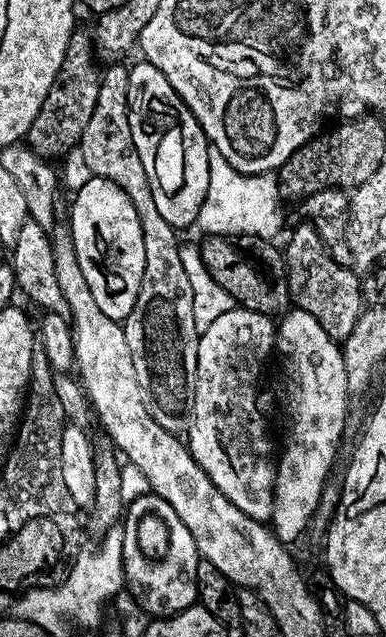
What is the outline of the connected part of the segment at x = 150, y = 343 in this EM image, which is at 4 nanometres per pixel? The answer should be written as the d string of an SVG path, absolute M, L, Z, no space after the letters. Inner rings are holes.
M120 64L109 65L112 67L100 75L98 104L94 104L94 116L90 116L86 132L82 132L79 147L90 174L118 184L118 188L130 196L130 204L134 204L134 212L138 212L140 217L146 268L134 308L122 323L124 339L130 348L136 379L144 393L144 401L148 403L150 416L154 416L156 423L166 428L166 432L184 436L192 427L198 368L200 330L194 308L198 294L192 291L194 280L180 255L180 246L176 242L177 227L162 220L162 212L158 212L158 204L154 204L154 192L150 192L150 180L146 180L146 168L142 168L142 160L134 148L134 136L130 136L129 67L116 65Z

